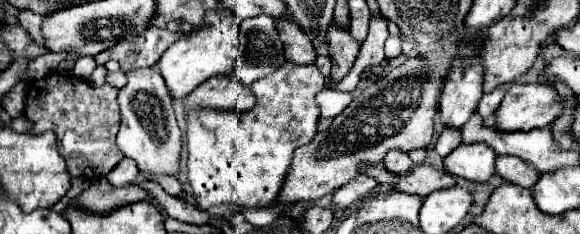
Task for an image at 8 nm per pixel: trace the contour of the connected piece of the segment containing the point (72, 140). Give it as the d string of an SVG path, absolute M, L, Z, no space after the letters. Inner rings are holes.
M52 72L42 80L30 82L28 96L24 102L24 116L32 122L30 134L40 134L46 130L56 132L60 156L66 160L70 176L98 178L110 172L120 160L122 152L116 146L118 134L118 90L110 84L102 88L92 88L86 82L74 82L76 76Z

